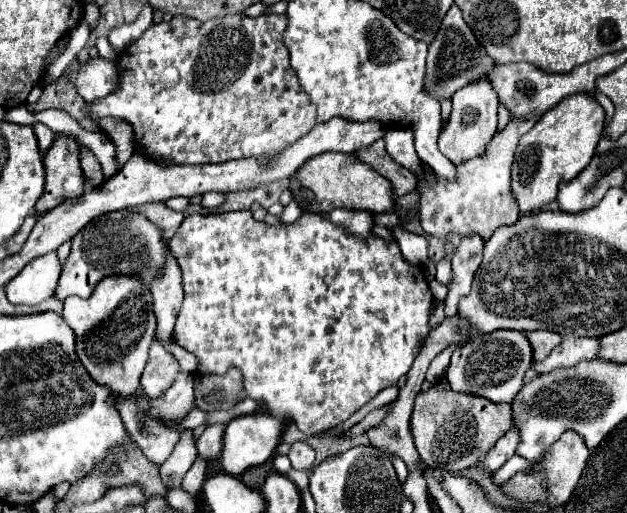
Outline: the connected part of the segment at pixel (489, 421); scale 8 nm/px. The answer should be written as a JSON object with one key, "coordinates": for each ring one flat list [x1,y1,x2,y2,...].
{"coordinates":[[447,381,429,385,415,397,411,413,411,435,415,449,429,469,453,469,453,473,475,465,511,429,511,405,491,403,483,397,455,393]]}

